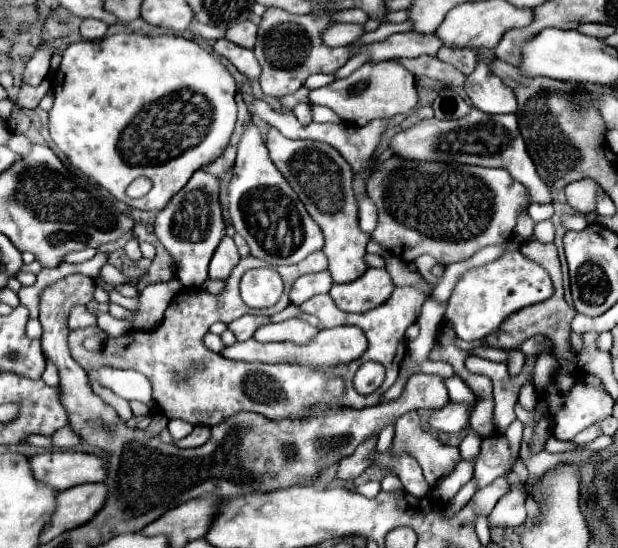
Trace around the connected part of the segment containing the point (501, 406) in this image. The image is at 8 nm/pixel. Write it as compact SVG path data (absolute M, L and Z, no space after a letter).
M469 356L467 370L475 372L475 374L485 374L493 380L493 396L495 396L493 422L495 422L497 430L505 432L507 426L515 420L513 408L515 408L515 402L519 396L519 388L525 380L533 378L533 366L535 366L535 356L527 356L523 372L517 378L513 378L513 382L511 382L511 376L509 376L505 364L497 364L497 362L479 358L479 356Z

